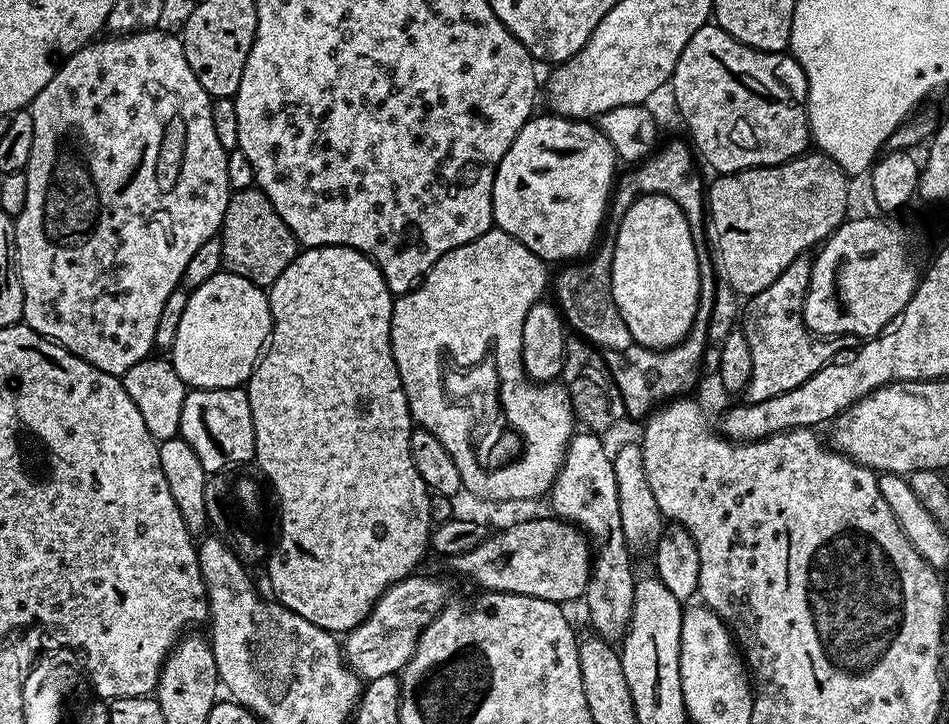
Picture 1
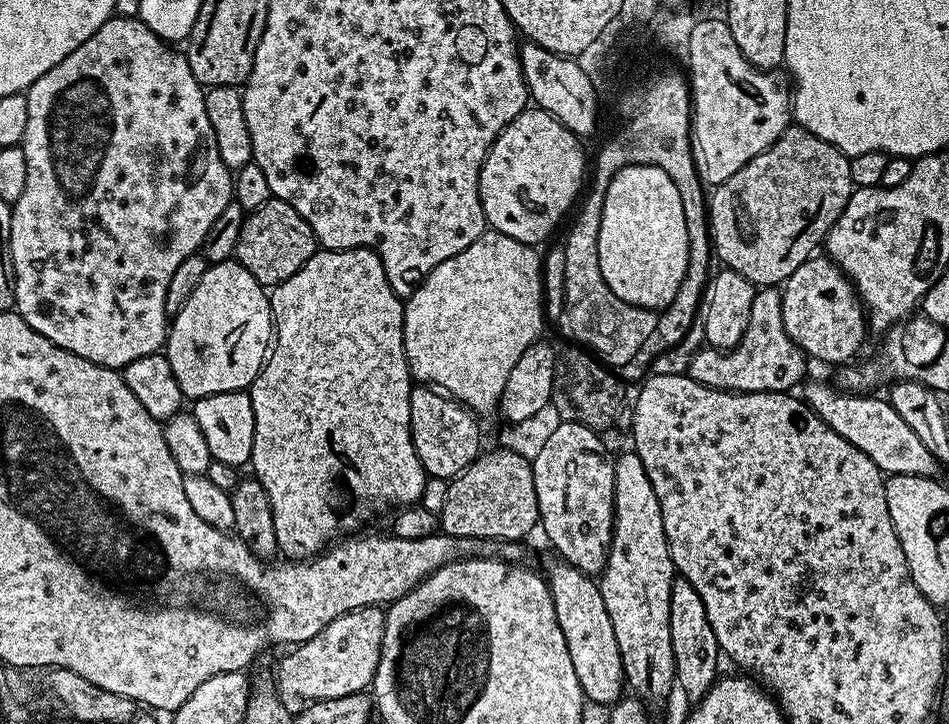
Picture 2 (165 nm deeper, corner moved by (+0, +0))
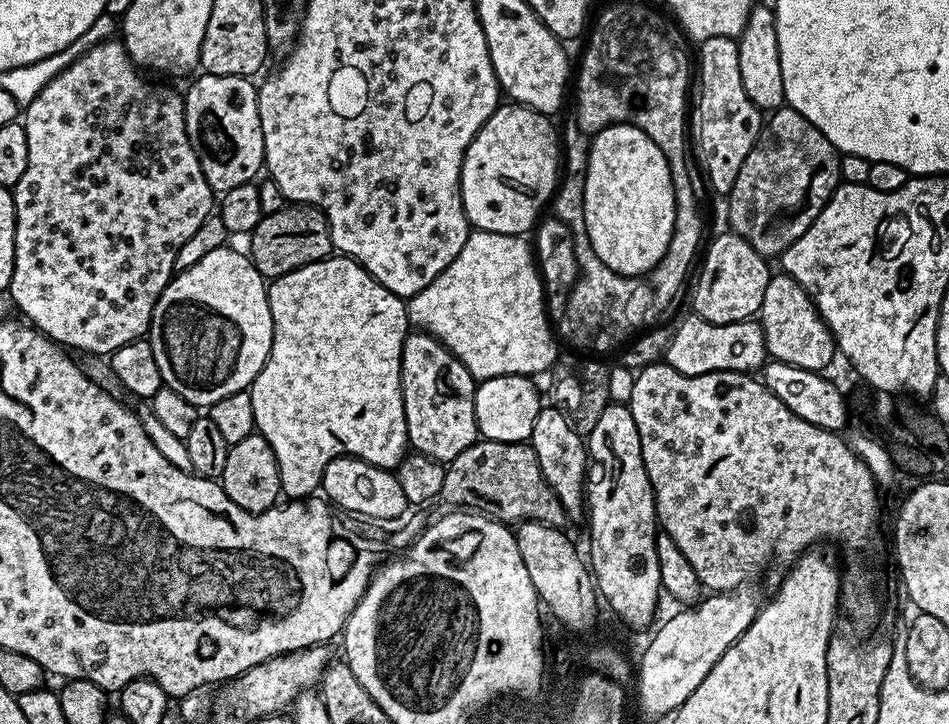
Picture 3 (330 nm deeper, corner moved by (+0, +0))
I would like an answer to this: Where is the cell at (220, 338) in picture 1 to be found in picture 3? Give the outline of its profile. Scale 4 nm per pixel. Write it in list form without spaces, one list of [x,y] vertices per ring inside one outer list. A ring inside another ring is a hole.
[[[232,246],[210,250],[190,270],[176,272],[154,306],[146,339],[154,350],[164,387],[182,394],[197,409],[207,409],[230,394],[251,389],[272,349],[272,315],[268,305],[268,284],[252,265],[251,255],[235,252]]]

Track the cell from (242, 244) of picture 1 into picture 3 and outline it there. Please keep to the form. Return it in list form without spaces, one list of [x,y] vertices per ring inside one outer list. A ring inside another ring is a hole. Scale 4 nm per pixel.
[[[285,203],[282,210],[261,218],[250,234],[252,265],[265,278],[290,274],[310,262],[325,260],[333,255],[332,235],[324,212],[312,204]]]

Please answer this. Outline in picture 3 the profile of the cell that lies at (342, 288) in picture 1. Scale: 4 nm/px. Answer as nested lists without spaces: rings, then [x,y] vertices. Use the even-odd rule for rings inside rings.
[[[333,254],[325,260],[310,262],[290,274],[275,277],[268,284],[268,305],[272,315],[272,349],[257,374],[251,386],[252,401],[254,402],[254,422],[256,432],[270,442],[274,450],[274,458],[278,462],[280,475],[280,491],[288,498],[308,498],[312,491],[320,488],[320,479],[324,468],[330,461],[339,456],[356,456],[368,464],[379,468],[395,470],[400,467],[400,461],[409,451],[408,431],[406,430],[406,410],[400,371],[402,370],[402,346],[406,342],[410,325],[408,323],[408,305],[399,296],[395,296],[386,286],[382,286],[371,276],[364,267],[351,256]]]

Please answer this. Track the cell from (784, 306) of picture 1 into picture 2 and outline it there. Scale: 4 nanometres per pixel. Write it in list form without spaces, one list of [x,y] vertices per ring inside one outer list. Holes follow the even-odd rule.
[[[776,286],[761,287],[752,303],[750,326],[746,326],[742,342],[730,350],[700,346],[686,368],[686,375],[702,386],[723,392],[788,392],[796,383],[799,385],[806,376],[806,357],[786,334],[780,293]]]

